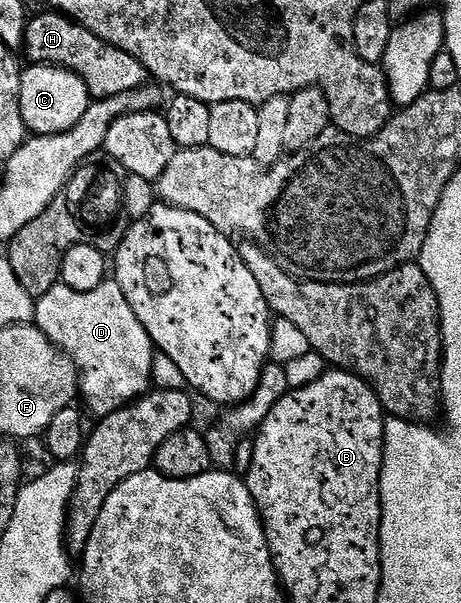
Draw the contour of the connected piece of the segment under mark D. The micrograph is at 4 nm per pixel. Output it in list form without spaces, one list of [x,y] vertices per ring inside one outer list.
[[[106,279],[94,291],[81,293],[61,283],[35,298],[35,302],[34,323],[76,365],[80,374],[78,393],[88,404],[89,414],[96,413],[97,418],[110,415],[153,388],[152,340],[146,327],[138,323],[138,315],[126,303],[126,295],[122,295],[122,287],[115,279]]]

